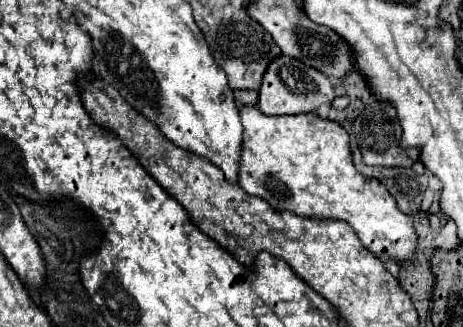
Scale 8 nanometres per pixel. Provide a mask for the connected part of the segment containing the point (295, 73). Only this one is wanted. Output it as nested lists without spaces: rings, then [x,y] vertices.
[[[279,57],[273,61],[263,77],[263,85],[259,89],[259,109],[265,115],[299,115],[299,113],[313,113],[325,103],[333,103],[335,93],[329,79],[317,69],[291,59]]]

